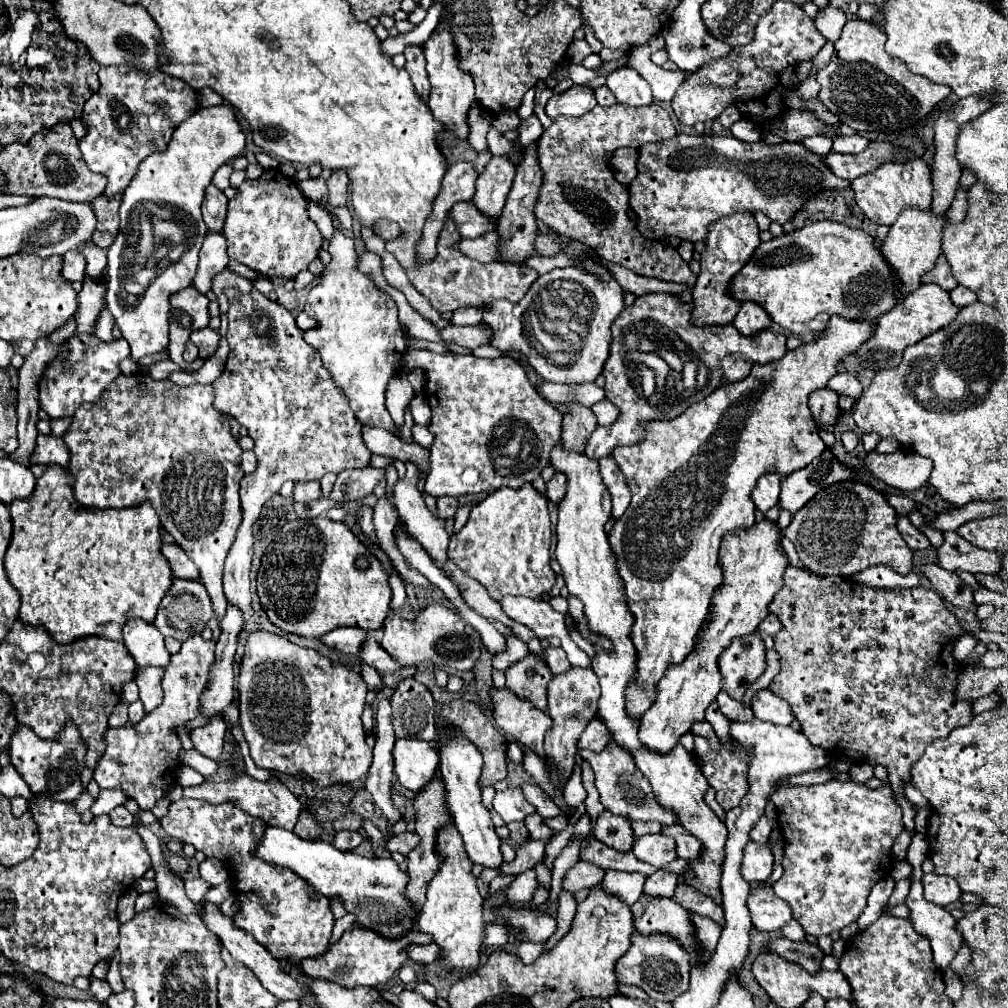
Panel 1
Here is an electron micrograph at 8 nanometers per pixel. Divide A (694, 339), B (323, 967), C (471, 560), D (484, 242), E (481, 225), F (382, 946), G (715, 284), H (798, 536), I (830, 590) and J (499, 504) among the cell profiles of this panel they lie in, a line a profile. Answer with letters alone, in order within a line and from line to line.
A
B F
C J
D
E
G
H
I

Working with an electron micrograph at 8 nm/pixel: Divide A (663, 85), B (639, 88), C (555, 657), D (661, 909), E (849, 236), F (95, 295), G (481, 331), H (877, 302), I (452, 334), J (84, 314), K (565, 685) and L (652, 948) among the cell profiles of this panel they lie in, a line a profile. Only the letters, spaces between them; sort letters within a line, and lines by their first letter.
A
B
C
D
E H
F J
G I
K
L

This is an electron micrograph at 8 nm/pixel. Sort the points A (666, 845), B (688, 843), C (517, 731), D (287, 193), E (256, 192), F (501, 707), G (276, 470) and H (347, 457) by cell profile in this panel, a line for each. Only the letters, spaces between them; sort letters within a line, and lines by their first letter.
A
B
C F
D E
G H

